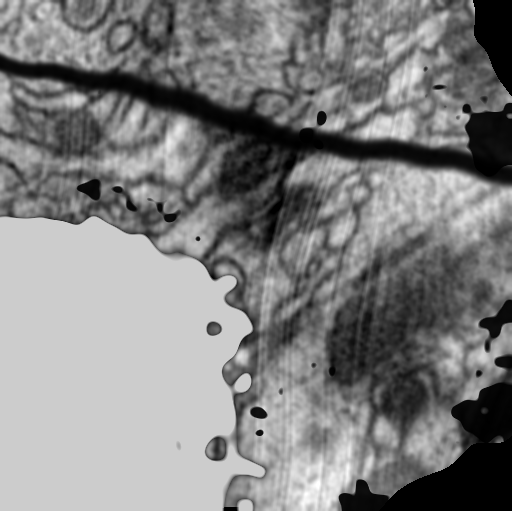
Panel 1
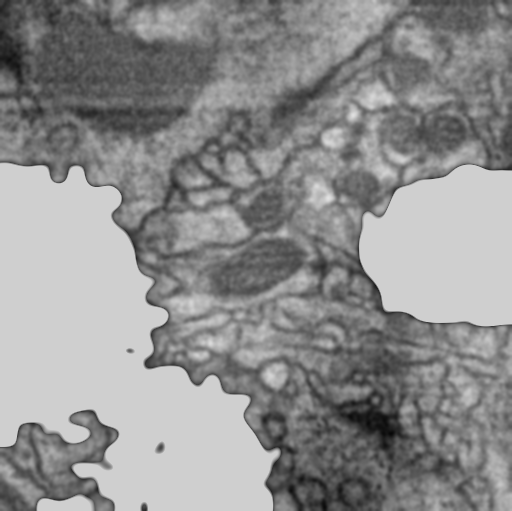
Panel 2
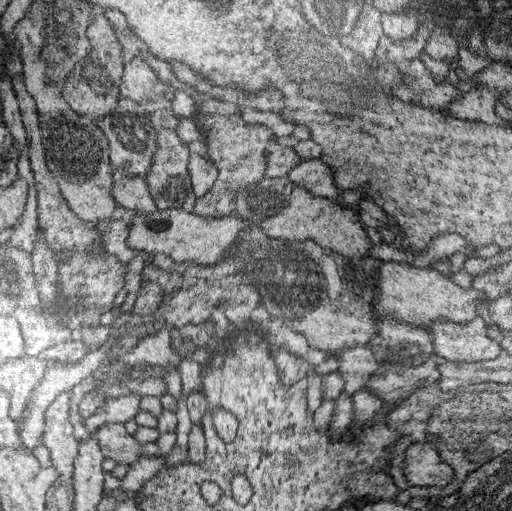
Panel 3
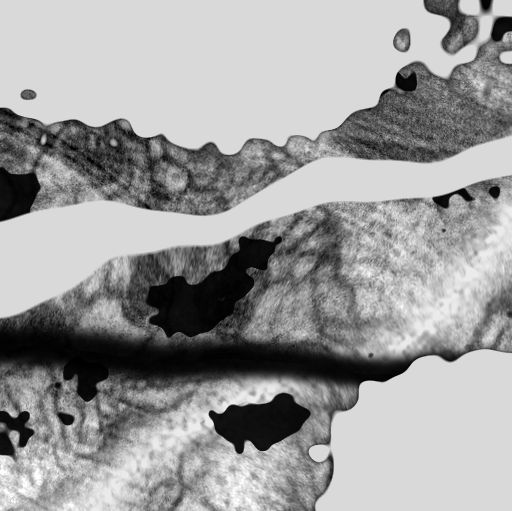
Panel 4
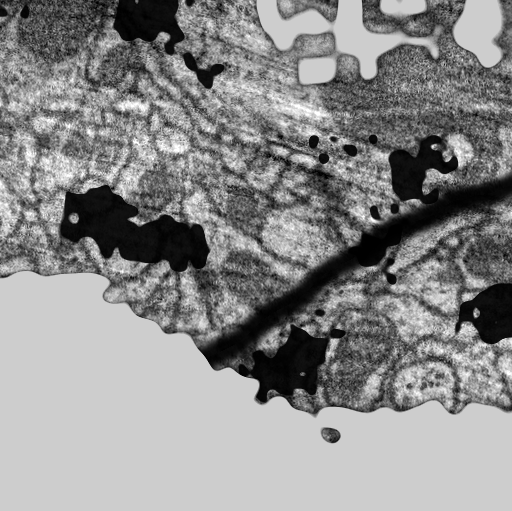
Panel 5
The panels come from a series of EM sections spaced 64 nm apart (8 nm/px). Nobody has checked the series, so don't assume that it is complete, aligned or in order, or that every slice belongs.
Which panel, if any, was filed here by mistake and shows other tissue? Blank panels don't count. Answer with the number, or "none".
none

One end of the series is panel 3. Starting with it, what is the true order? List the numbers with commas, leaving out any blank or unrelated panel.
3, 1, 2, 4, 5

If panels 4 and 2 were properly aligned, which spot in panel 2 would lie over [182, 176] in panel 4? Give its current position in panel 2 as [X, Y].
[326, 137]

